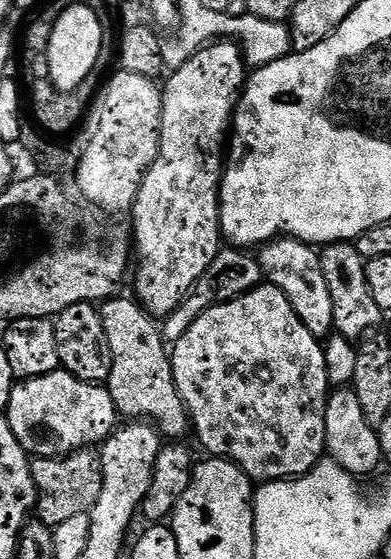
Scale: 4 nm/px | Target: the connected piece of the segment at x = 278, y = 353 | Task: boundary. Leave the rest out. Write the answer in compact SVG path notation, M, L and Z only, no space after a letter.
M267 282L260 287L242 294L225 304L216 304L202 318L198 318L195 331L200 332L200 356L172 356L172 373L178 386L178 394L184 405L188 407L188 418L197 438L212 458L223 458L237 464L253 482L270 480L292 480L295 476L305 476L317 462L325 459L328 443L326 442L326 406L330 395L330 385L327 380L326 358L324 344L306 326L302 326L302 318L294 314L294 306L286 302L286 294Z

